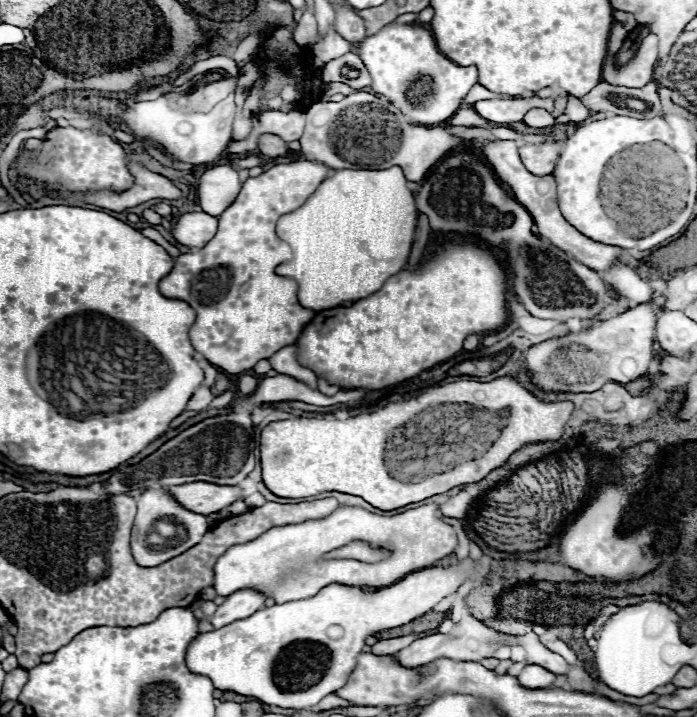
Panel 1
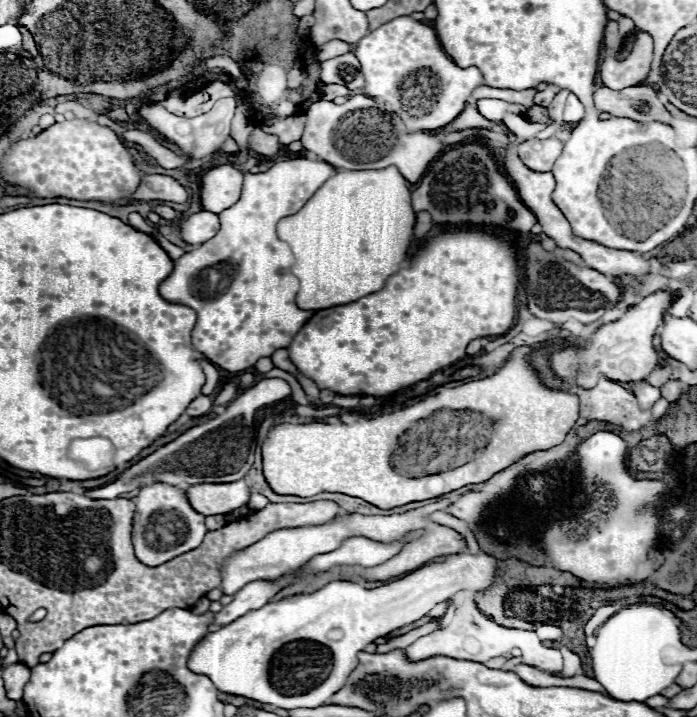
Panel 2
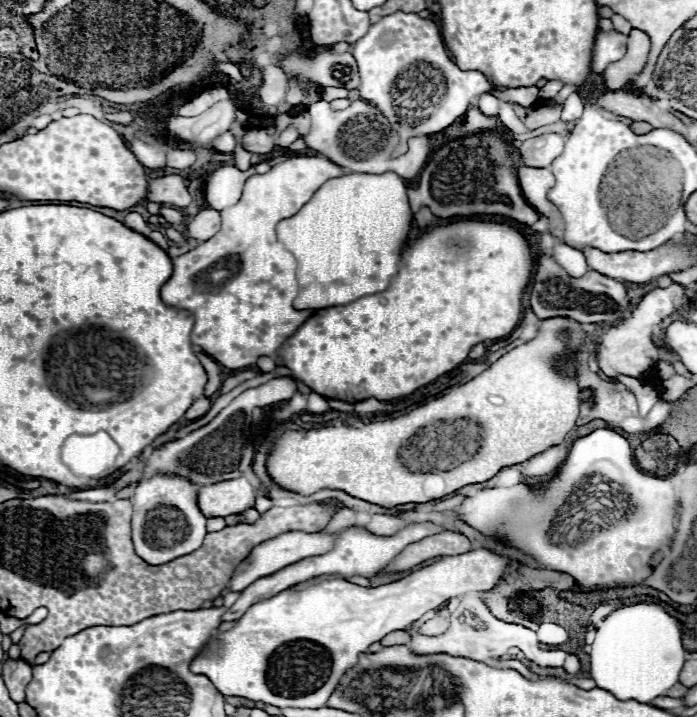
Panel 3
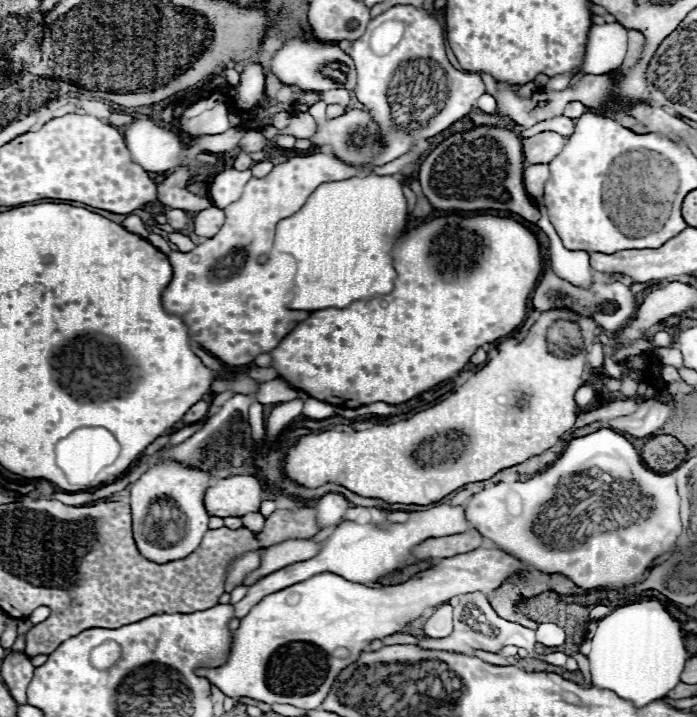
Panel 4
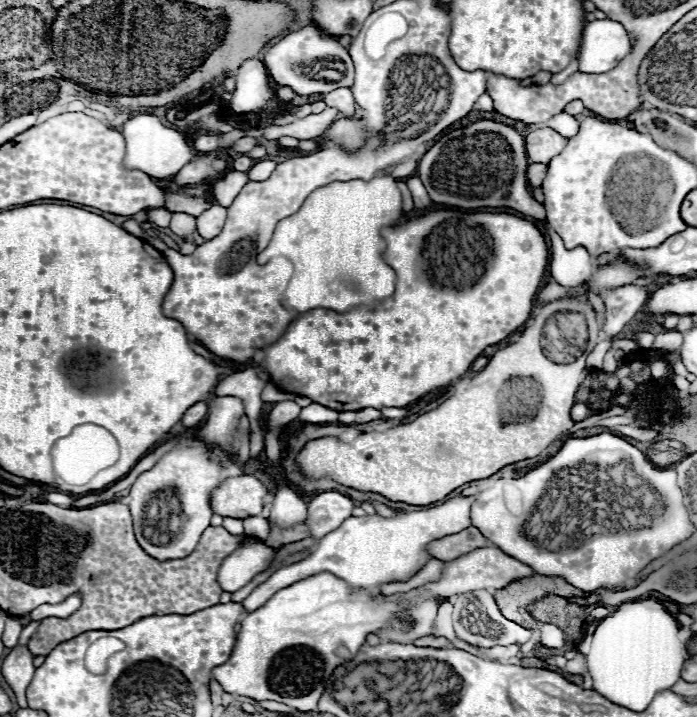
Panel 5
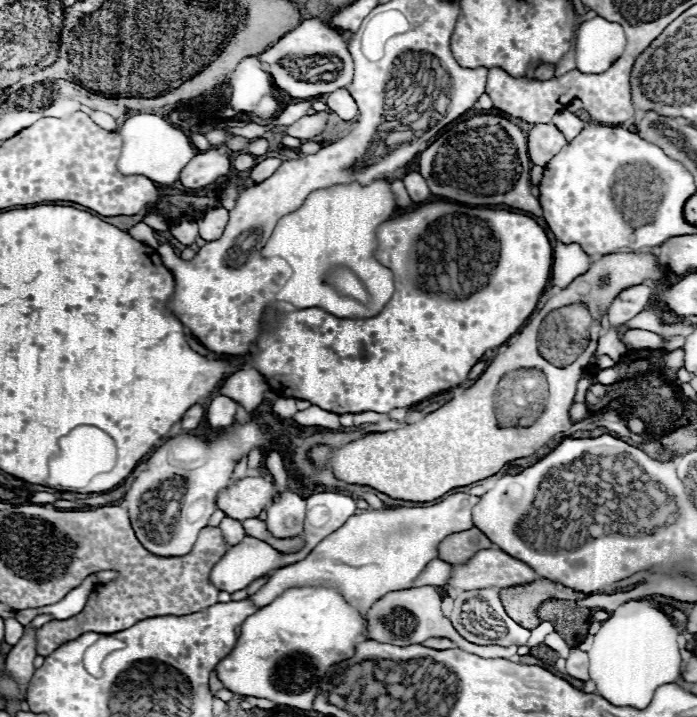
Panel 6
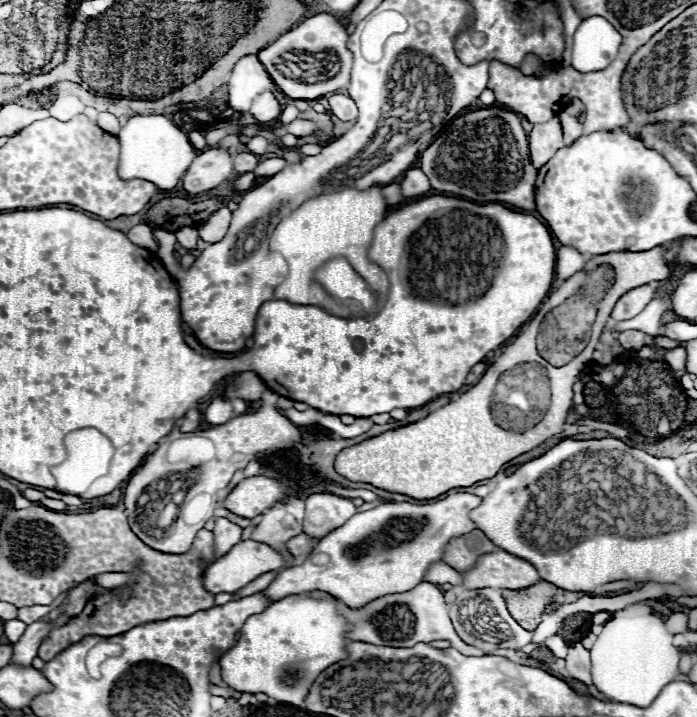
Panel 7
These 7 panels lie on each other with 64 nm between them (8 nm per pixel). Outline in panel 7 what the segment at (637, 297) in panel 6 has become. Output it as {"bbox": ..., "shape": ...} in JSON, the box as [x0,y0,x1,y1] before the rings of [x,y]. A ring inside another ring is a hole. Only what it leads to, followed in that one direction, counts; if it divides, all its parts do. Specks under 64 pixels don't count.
{"bbox":[610,284,656,322],"shape":[[[644,284],[644,286],[638,286],[638,288],[632,288],[630,292],[622,294],[620,300],[616,302],[610,318],[614,322],[622,322],[622,320],[628,320],[628,318],[634,318],[636,314],[640,314],[646,304],[650,300],[656,298],[656,290],[650,286],[650,284]]]}

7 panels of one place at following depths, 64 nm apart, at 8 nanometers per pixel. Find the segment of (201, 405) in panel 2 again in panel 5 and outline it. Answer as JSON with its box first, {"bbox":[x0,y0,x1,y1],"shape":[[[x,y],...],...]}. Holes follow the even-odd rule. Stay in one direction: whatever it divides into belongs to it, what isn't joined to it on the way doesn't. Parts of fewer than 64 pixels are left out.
{"bbox":[182,402,208,428],"shape":[[[198,402],[192,408],[188,408],[188,412],[182,418],[182,424],[186,428],[192,428],[192,426],[196,426],[206,416],[206,412],[208,412],[208,404],[206,402]]]}

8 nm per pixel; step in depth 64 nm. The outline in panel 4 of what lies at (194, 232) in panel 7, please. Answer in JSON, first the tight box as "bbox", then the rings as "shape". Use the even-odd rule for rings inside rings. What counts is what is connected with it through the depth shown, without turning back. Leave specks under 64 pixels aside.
{"bbox":[164,210,190,230],"shape":[[[164,210],[164,216],[174,230],[186,230],[190,226],[190,218],[184,210]]]}

